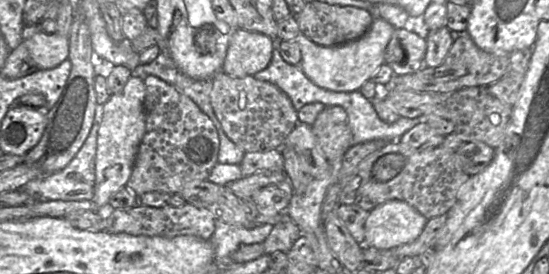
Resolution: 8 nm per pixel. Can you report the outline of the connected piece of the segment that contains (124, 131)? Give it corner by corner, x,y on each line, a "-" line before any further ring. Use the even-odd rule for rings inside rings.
131,76
124,88
112,94
100,108
95,156
95,184
92,201
98,210
109,210
110,197
125,187
133,170
135,158
145,132
144,99
146,89
143,79

